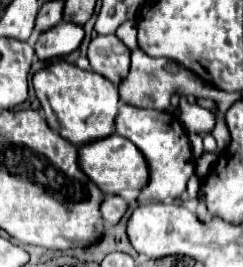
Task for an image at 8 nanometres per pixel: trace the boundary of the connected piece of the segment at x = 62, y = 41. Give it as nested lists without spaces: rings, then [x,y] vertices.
[[[61,22],[57,28],[51,28],[49,32],[43,32],[37,38],[35,44],[35,54],[39,60],[53,60],[71,54],[73,50],[79,48],[83,40],[83,28],[77,24]]]

